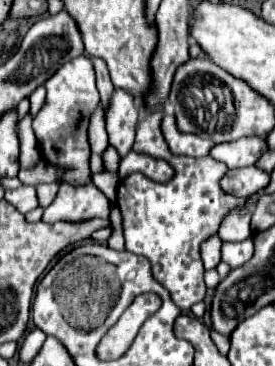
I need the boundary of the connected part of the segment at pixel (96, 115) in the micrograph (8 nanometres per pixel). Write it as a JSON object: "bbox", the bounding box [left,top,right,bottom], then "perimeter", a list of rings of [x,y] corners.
{"bbox":[89,103,107,155],"perimeter":[[[101,103],[91,113],[91,121],[89,121],[89,145],[91,145],[91,151],[97,153],[97,155],[101,155],[105,151],[105,147],[107,147],[107,131],[105,131],[105,119],[103,119]]]}

